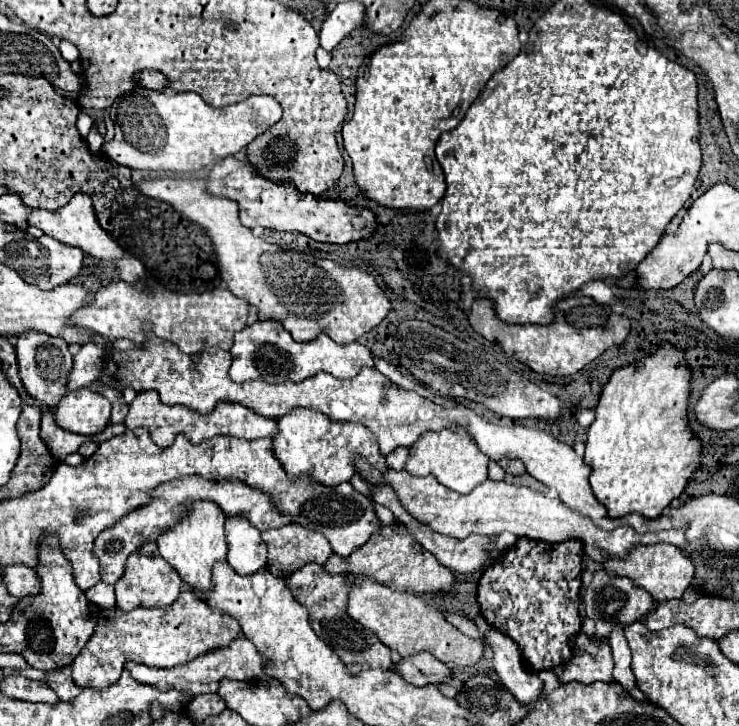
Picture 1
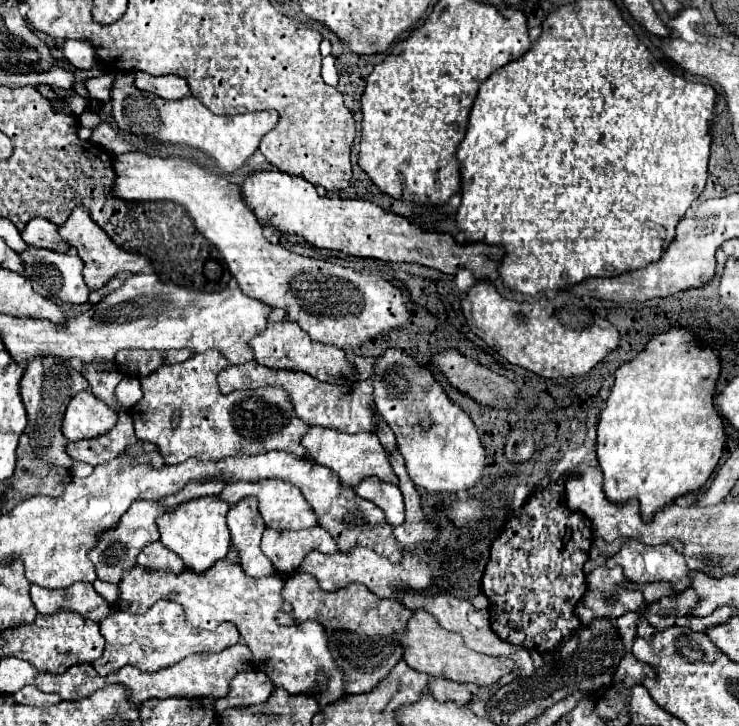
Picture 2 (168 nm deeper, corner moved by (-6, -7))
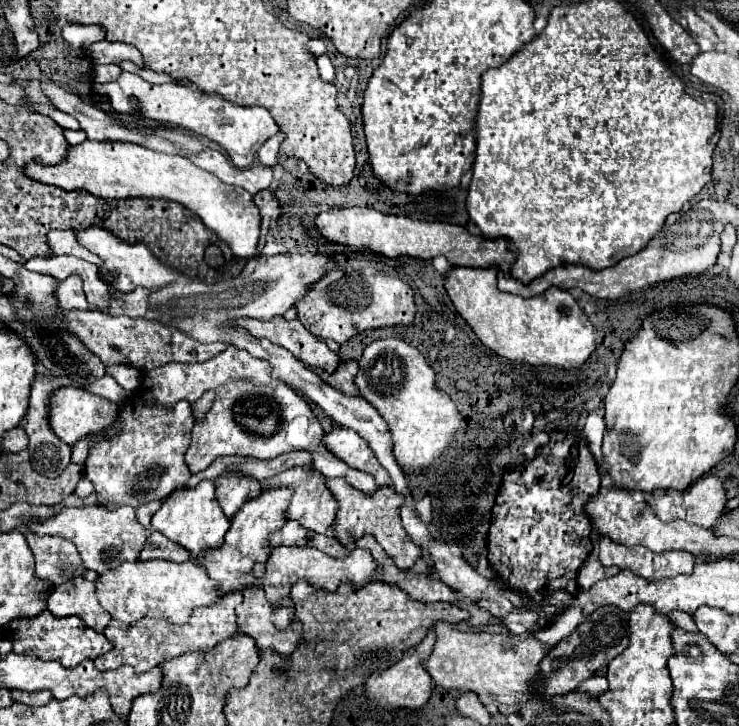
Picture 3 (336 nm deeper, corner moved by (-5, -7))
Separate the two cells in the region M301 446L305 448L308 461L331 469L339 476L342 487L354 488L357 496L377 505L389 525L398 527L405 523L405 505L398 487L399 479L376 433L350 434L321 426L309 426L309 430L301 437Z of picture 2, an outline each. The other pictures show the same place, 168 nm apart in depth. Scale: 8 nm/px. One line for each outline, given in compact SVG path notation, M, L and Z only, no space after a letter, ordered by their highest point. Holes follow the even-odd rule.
M309 426L301 437L301 446L305 448L306 459L315 465L325 466L339 476L342 487L354 488L365 477L378 477L385 483L398 485L399 479L393 472L387 450L379 442L376 433L344 433L336 429L321 426Z
M365 477L354 487L357 496L372 502L382 510L389 525L398 527L405 523L405 505L398 485L385 483L378 477Z

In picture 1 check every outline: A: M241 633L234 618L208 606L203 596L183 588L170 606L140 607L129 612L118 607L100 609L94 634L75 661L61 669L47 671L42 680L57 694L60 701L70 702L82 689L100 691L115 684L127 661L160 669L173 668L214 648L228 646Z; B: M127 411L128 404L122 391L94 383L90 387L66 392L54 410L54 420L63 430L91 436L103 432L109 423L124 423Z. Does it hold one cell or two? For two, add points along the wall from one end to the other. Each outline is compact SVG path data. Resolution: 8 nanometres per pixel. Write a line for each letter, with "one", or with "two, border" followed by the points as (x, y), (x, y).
A: two, border (70, 664), (71, 677), (81, 689)
B: two, border (91, 386), (108, 400), (111, 407), (110, 422)

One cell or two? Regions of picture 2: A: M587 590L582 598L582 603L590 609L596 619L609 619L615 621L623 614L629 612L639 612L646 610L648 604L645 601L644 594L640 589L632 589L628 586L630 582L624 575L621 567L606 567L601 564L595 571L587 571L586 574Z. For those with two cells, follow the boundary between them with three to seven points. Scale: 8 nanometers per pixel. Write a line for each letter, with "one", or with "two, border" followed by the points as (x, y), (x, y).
A: one

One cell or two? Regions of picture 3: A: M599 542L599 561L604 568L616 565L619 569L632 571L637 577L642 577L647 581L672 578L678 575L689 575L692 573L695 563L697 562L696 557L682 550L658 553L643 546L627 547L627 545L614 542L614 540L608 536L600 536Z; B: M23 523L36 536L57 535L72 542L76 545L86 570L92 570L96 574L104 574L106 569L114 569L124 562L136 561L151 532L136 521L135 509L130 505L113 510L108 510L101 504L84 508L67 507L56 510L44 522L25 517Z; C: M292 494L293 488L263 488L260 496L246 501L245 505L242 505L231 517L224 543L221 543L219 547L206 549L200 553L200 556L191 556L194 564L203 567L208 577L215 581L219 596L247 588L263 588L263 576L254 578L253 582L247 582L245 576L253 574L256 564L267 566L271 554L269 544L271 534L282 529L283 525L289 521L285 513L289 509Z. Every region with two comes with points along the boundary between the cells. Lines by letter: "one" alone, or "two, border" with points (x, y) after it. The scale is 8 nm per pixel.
A: one
B: one
C: one

